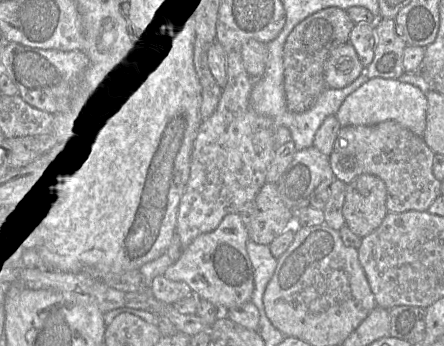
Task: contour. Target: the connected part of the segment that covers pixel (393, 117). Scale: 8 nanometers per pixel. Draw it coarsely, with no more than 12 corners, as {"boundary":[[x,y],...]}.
{"boundary":[[373,78],[345,98],[340,128],[395,121],[423,138],[426,93]]}

